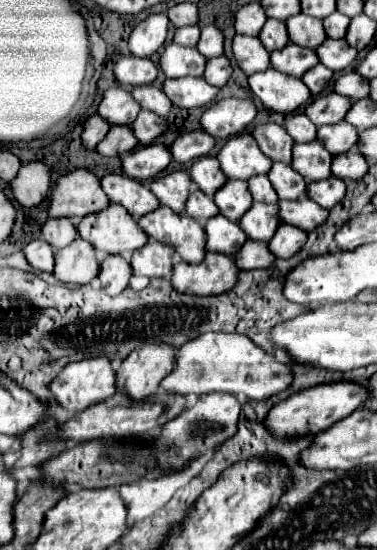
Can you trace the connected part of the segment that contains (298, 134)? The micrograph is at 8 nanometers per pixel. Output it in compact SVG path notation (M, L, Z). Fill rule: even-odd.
M305 114L289 116L287 122L285 122L285 130L295 142L313 142L313 140L317 140L317 126Z

